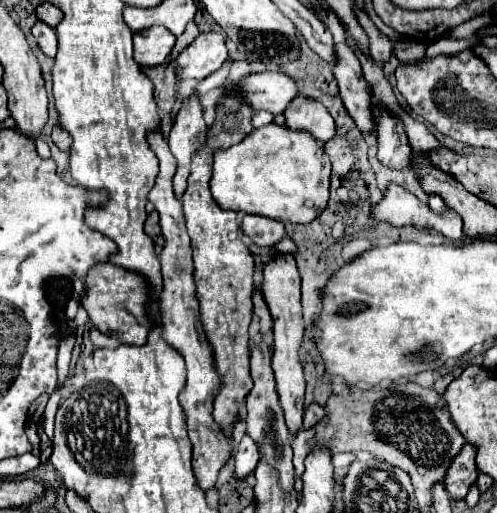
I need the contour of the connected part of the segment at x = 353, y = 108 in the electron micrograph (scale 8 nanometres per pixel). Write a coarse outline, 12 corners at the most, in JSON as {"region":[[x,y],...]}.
{"region":[[336,18],[334,34],[342,64],[334,66],[346,110],[358,130],[376,130],[372,94],[356,54]]}

